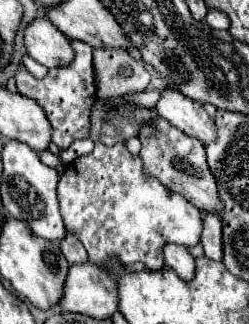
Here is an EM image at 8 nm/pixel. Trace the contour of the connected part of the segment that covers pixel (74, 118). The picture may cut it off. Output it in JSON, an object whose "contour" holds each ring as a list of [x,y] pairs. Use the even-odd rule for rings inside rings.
{"contour":[[[72,41],[72,49],[76,51],[76,59],[68,67],[50,69],[44,79],[34,79],[26,69],[16,73],[18,91],[40,103],[50,125],[52,125],[52,143],[60,149],[68,149],[72,141],[86,139],[90,125],[90,107],[94,103],[96,85],[94,85],[94,69],[92,69],[92,47],[82,41]]]}

